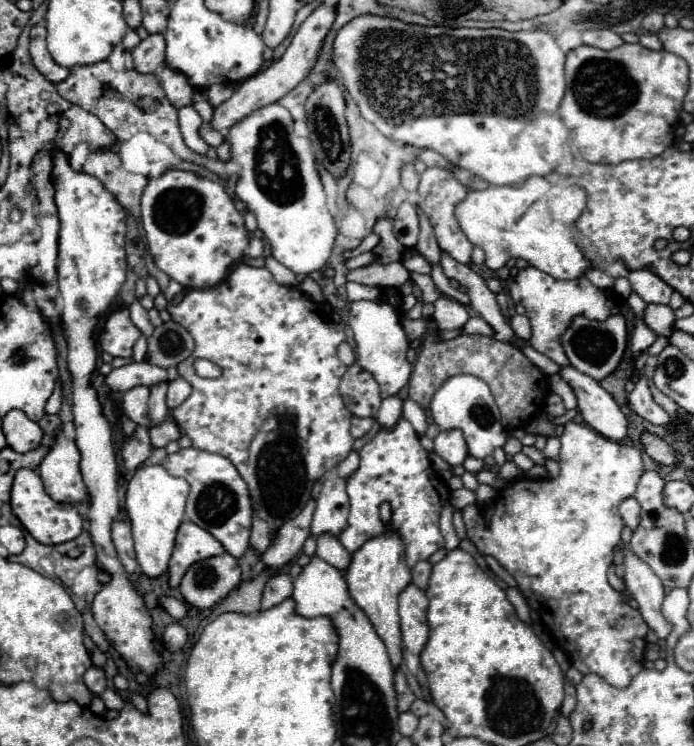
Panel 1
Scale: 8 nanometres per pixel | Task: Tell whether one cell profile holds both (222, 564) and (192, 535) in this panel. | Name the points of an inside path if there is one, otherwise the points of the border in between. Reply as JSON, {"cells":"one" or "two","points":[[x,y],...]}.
{"cells":"two","points":[[178,589],[183,575],[185,575],[191,565],[225,552]]}

